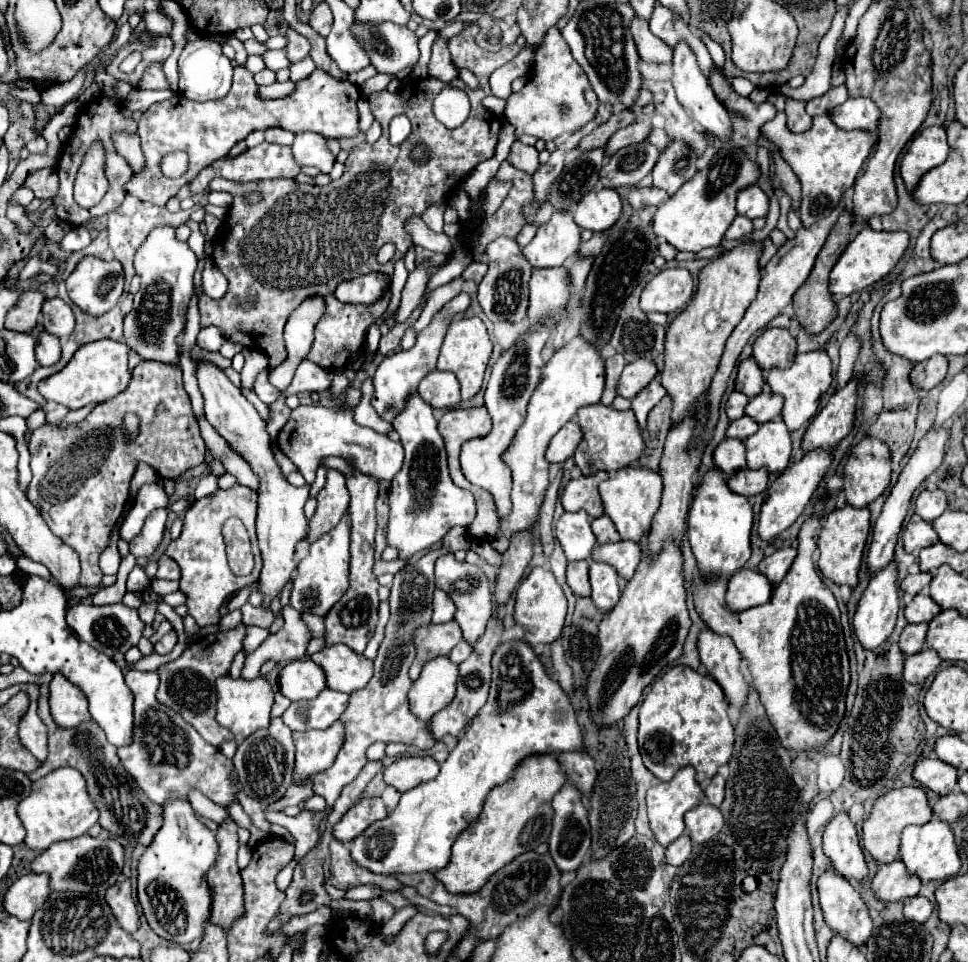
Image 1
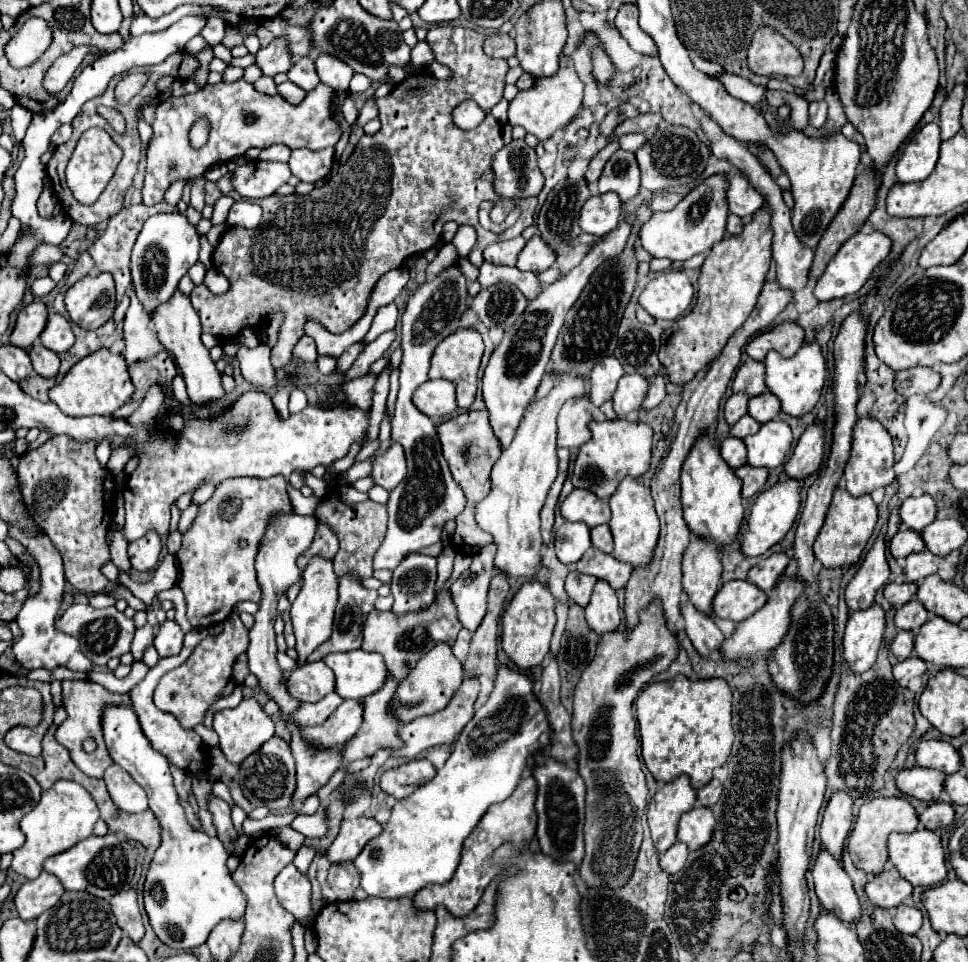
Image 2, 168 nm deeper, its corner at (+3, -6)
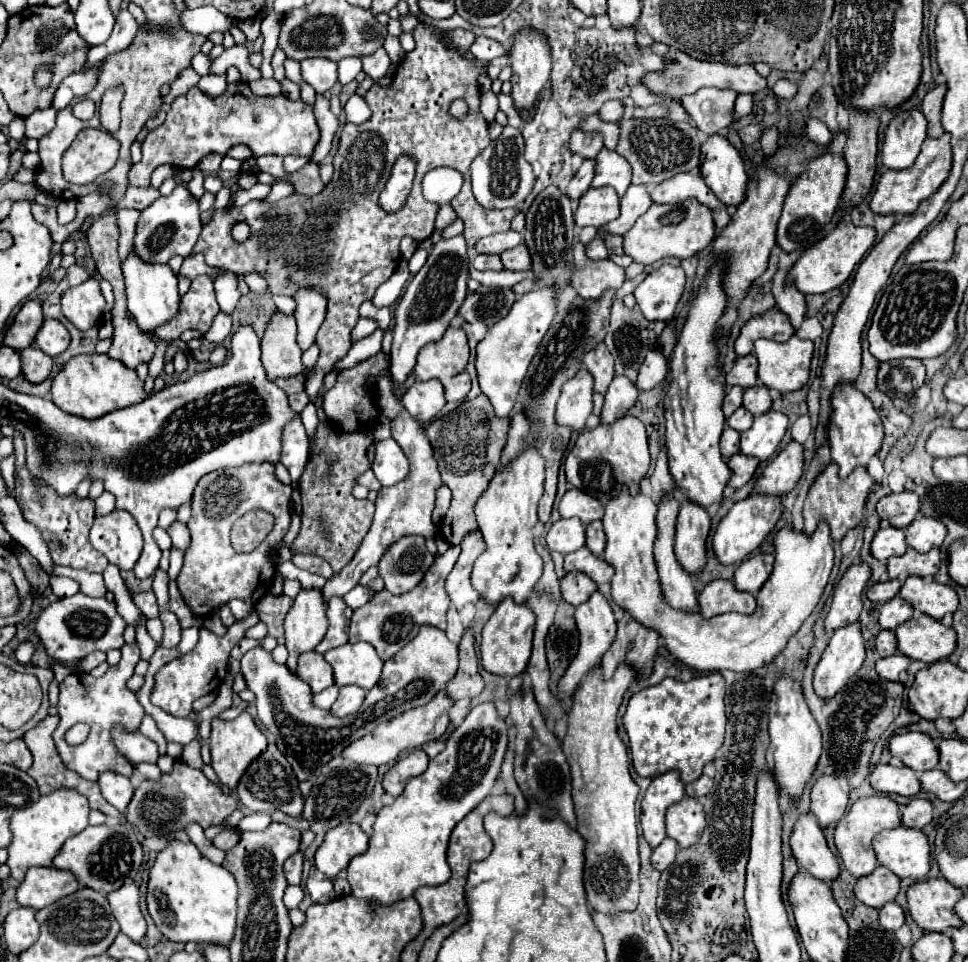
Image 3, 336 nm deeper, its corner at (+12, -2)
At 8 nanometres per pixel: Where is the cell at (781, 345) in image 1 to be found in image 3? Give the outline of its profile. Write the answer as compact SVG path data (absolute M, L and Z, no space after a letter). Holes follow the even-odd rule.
M772 308L766 314L756 316L750 322L746 322L738 340L734 342L734 348L736 348L738 356L746 356L752 352L754 342L758 338L768 338L774 342L786 342L792 338L792 334L794 334L794 326L790 324L790 318L782 310Z

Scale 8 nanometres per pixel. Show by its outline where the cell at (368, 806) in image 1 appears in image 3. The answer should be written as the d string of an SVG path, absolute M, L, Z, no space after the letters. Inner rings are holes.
M342 822L332 828L316 850L316 868L330 880L338 876L348 862L368 848L368 834L354 822Z

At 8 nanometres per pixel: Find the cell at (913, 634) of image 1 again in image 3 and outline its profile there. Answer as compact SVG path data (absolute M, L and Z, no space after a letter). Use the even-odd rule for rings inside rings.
M882 630L878 636L876 636L876 646L874 650L880 654L880 656L892 656L896 654L898 650L898 640L896 640L896 634L892 630Z

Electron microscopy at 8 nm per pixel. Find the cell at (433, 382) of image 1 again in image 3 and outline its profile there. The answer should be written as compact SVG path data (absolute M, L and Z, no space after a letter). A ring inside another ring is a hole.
M416 380L402 396L402 404L412 414L412 418L420 420L422 424L428 424L446 404L444 388L440 380Z

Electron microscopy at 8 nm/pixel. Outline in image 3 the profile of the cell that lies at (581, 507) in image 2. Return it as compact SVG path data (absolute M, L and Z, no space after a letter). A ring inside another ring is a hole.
M570 488L570 490L564 494L564 498L560 500L558 510L560 510L560 516L562 516L562 518L578 516L578 518L582 520L582 524L590 524L590 522L594 522L594 520L600 520L602 514L604 514L602 504L600 504L596 498L584 494L584 492L578 490L578 488Z

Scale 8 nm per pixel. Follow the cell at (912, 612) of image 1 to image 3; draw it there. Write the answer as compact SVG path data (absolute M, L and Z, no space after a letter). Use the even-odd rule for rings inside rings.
M894 596L880 610L880 626L884 630L896 630L900 624L908 622L912 614L914 610L910 608L910 604L906 604L906 600L902 600L900 596Z

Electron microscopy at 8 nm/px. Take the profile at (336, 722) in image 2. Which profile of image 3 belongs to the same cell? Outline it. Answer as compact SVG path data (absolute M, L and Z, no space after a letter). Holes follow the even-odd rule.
M342 686L340 694L338 694L338 698L336 698L336 702L332 704L330 710L338 718L350 716L350 714L354 714L362 706L364 696L366 696L366 692L360 686Z

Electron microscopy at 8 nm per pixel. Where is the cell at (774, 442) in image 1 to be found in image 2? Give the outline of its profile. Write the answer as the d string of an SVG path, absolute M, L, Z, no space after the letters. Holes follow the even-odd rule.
M771 420L761 426L761 430L753 436L745 438L749 450L749 464L759 468L777 468L783 464L793 442L793 434L789 424L783 420Z

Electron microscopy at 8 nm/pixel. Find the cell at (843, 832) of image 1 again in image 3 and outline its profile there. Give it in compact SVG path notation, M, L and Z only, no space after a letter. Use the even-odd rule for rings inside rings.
M822 776L812 786L812 814L816 816L822 830L830 824L840 822L846 814L848 806L848 792L850 786L844 778L836 776Z

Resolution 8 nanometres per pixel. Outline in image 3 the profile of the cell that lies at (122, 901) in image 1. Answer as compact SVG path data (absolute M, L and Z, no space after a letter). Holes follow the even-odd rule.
M126 884L108 894L108 902L114 912L114 918L118 920L122 932L134 942L142 940L146 934L146 920L140 912L138 900L140 896L136 884Z

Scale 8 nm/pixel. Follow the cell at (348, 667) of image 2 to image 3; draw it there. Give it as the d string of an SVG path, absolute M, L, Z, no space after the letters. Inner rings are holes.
M368 642L344 644L328 650L324 654L324 660L332 666L334 684L338 688L354 684L370 690L372 686L376 686L382 672L382 660L378 658L374 646L370 646Z

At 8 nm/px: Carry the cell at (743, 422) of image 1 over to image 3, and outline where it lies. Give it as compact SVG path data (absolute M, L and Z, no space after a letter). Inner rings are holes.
M738 408L730 418L726 418L726 424L738 432L744 432L752 426L752 414L746 408Z

